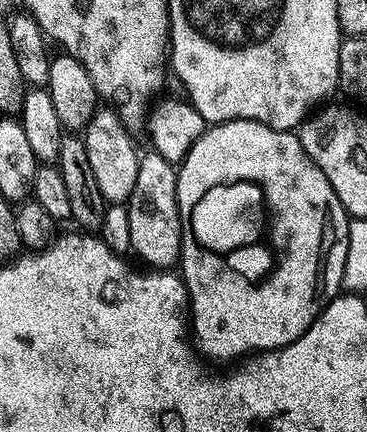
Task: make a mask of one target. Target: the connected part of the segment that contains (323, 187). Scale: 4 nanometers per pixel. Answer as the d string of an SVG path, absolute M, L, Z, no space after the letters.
M232 119L226 123L210 126L201 134L199 141L195 141L195 145L191 145L187 157L179 164L177 173L177 208L179 209L179 217L181 219L187 217L187 209L193 207L193 205L197 203L197 199L203 195L203 191L207 191L209 187L213 187L213 185L217 185L217 183L225 183L225 181L232 181L234 185L240 185L245 189L256 188L263 196L263 211L265 207L266 213L269 214L269 227L267 223L269 243L265 240L265 237L259 237L253 242L253 283L247 283L245 279L243 279L243 283L241 283L231 271L227 271L223 265L217 265L217 261L215 261L213 257L203 257L203 249L201 249L201 241L199 241L199 239L181 239L179 274L181 278L185 280L185 287L189 290L191 331L194 331L194 333L197 334L197 339L195 338L196 346L200 348L202 352L205 350L213 359L234 358L233 360L236 360L238 357L245 357L250 353L276 351L279 347L291 345L313 324L314 318L321 314L321 308L324 307L330 299L337 298L339 292L342 290L341 282L343 281L343 269L345 268L345 262L347 261L347 241L349 240L351 216L347 214L344 205L339 201L335 189L331 189L331 181L327 181L323 169L319 169L319 165L315 165L315 161L311 161L311 157L303 149L300 138L298 138L293 131L271 129L267 125L256 123L250 119Z

